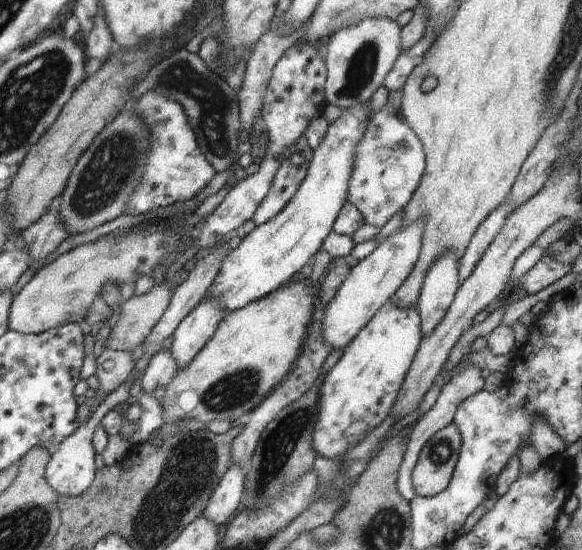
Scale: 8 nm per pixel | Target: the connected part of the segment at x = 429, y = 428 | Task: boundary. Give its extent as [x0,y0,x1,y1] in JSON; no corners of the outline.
[396,362,485,502]

